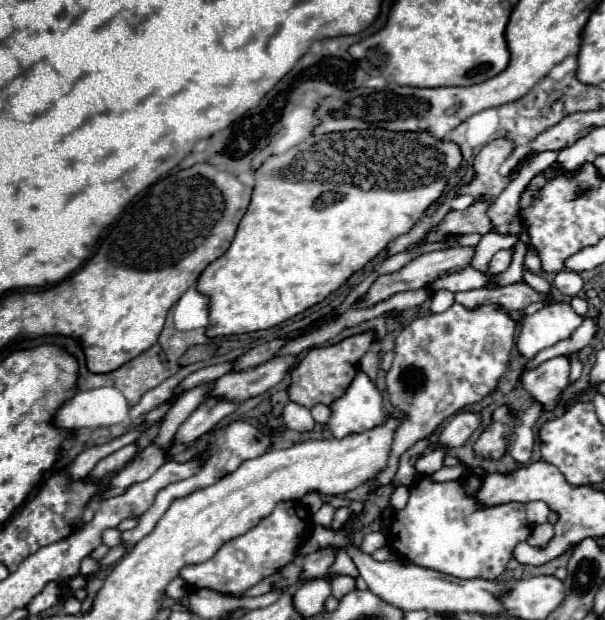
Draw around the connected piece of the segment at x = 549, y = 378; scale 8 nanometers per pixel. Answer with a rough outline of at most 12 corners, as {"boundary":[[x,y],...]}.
{"boundary":[[570,359],[544,361],[522,375],[532,399],[554,409],[568,387]]}

